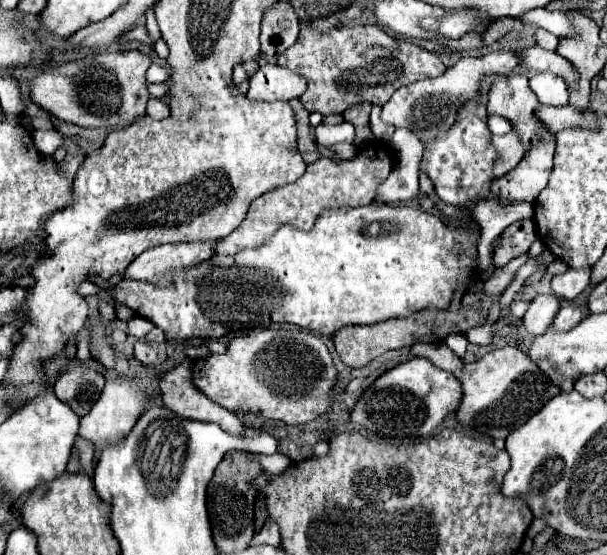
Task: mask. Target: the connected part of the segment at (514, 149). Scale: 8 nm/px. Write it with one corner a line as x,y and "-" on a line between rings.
510,131
508,135
492,137
492,143
498,153
498,161
494,161
494,175
502,177
504,173
508,173
510,169
514,169
520,163
526,149
522,147
520,135
516,131

